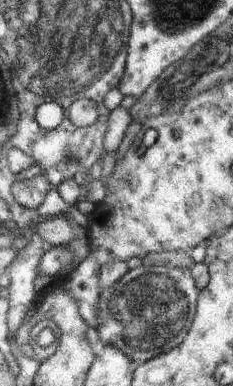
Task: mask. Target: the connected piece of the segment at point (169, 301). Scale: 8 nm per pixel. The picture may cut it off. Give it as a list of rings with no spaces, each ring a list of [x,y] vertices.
[[[138,266],[129,269],[119,281],[109,285],[107,289],[100,289],[99,301],[97,301],[97,332],[99,346],[111,345],[126,355],[133,364],[140,364],[157,357],[165,352],[170,352],[184,339],[195,315],[199,290],[195,280],[191,276],[190,269],[170,268],[165,266],[149,267]]]

